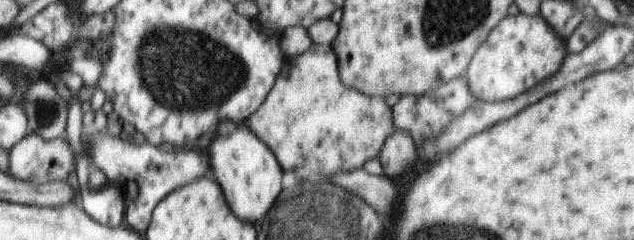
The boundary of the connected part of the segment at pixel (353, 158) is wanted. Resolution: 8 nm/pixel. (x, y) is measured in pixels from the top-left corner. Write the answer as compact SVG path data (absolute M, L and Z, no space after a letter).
M312 43L305 53L287 59L283 75L278 76L279 83L274 83L275 91L270 91L271 99L262 103L244 123L271 149L277 162L288 173L293 173L301 182L315 182L317 179L313 177L331 177L343 171L358 170L369 159L379 158L395 130L394 109L385 103L385 97L369 96L342 82L338 56L331 45Z

